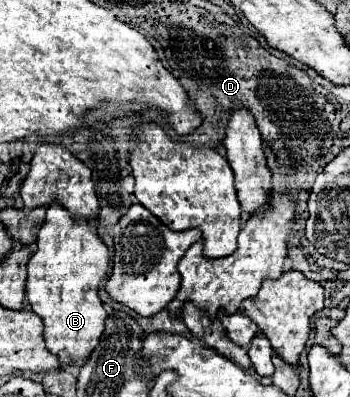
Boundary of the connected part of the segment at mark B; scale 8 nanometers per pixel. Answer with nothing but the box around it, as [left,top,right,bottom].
[26,204,110,366]

